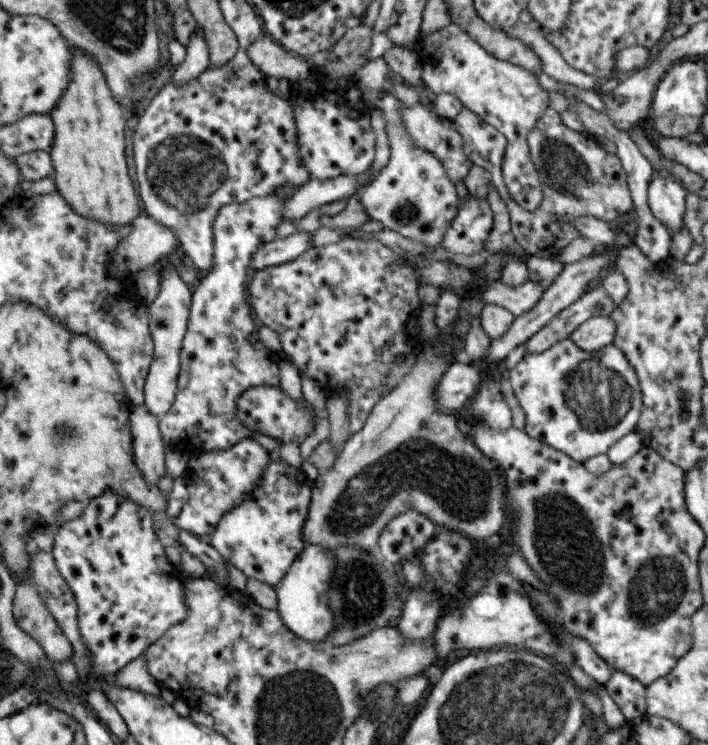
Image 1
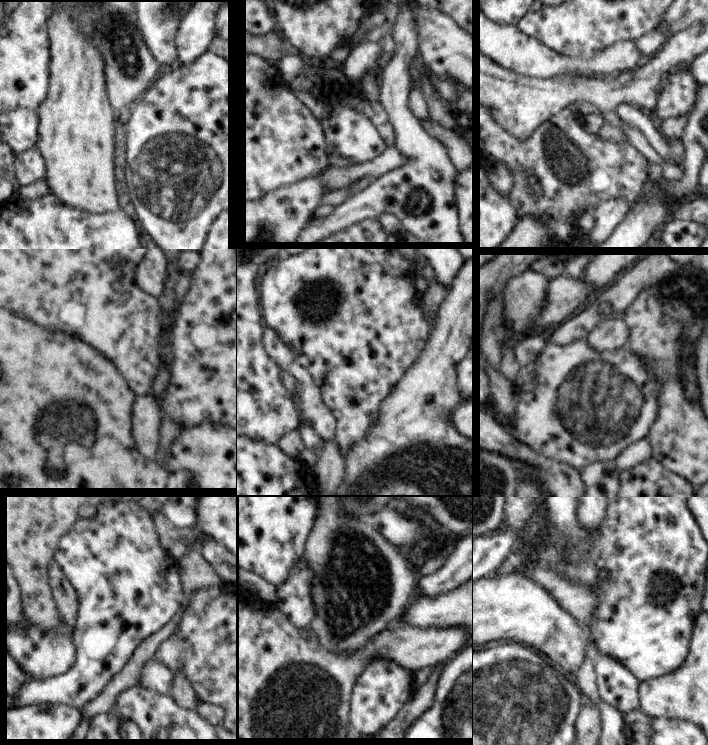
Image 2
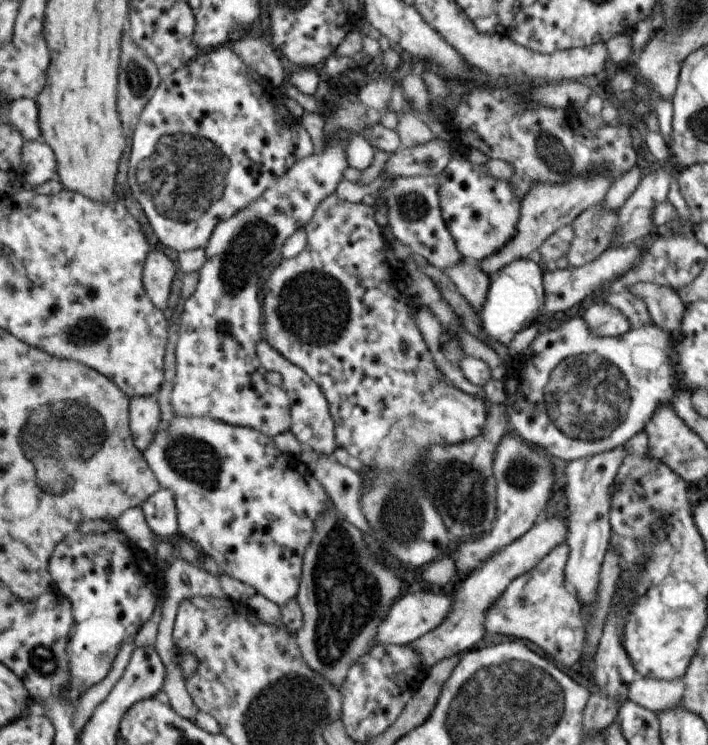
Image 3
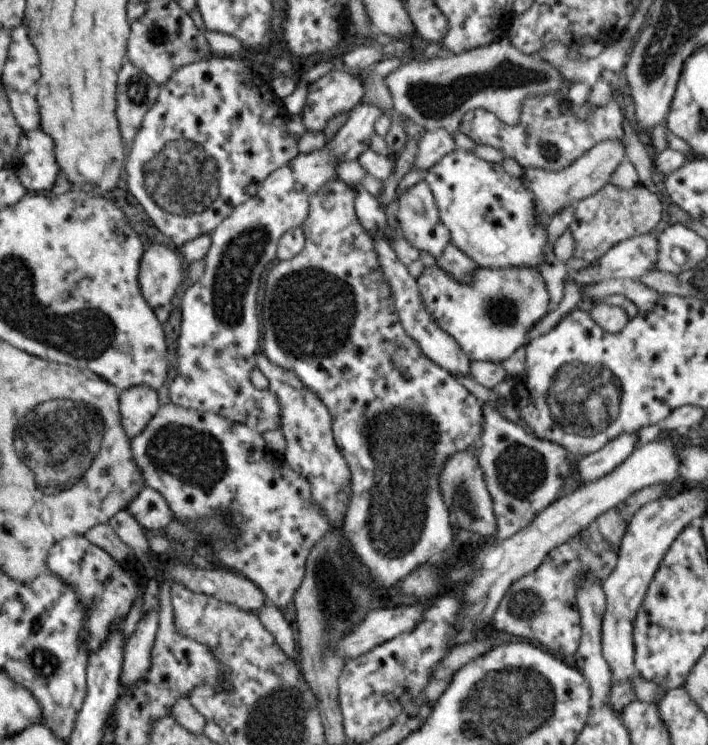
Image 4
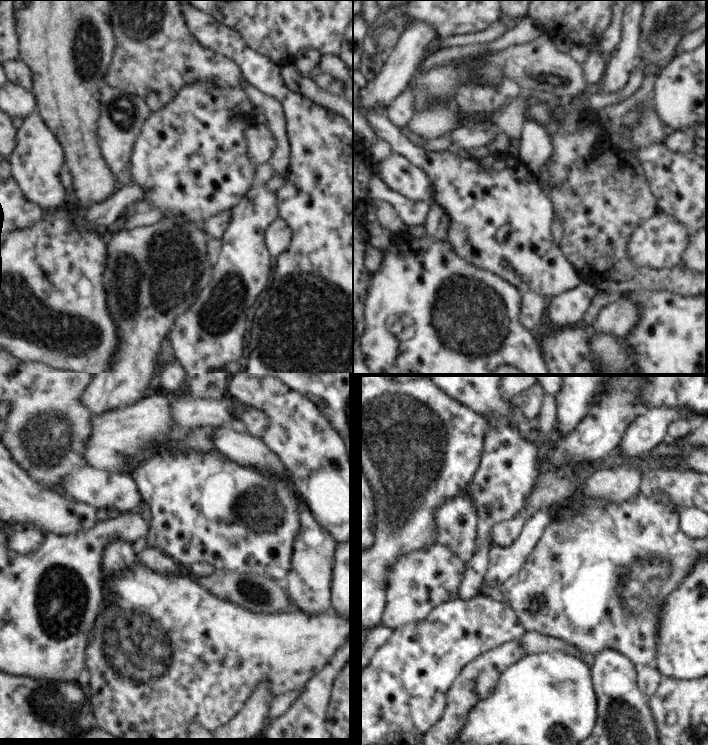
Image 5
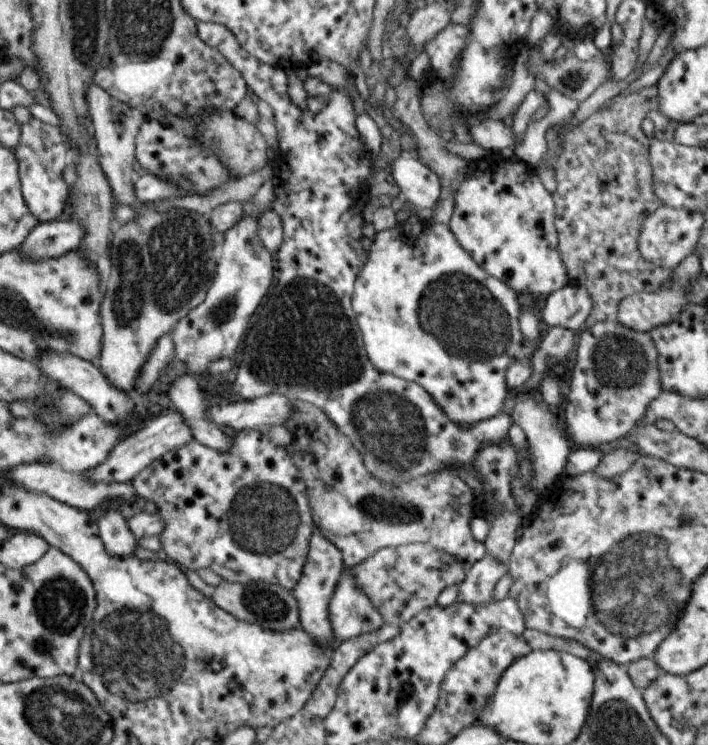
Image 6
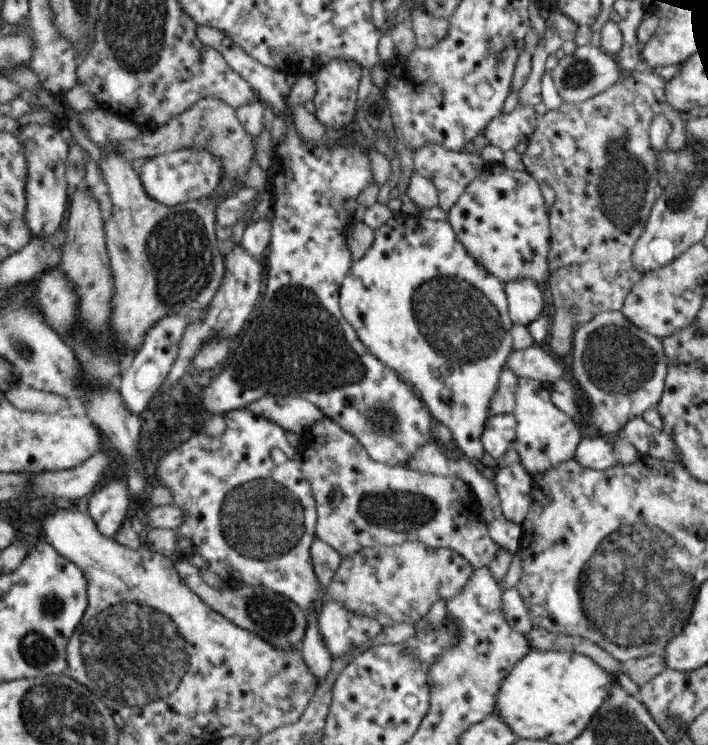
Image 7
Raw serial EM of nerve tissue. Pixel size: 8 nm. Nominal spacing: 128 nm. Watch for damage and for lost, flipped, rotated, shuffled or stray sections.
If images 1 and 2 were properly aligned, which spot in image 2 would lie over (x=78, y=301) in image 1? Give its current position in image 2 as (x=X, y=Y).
(x=78, y=292)

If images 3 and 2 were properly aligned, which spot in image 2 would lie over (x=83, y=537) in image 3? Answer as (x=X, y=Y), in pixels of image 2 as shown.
(x=90, y=531)

